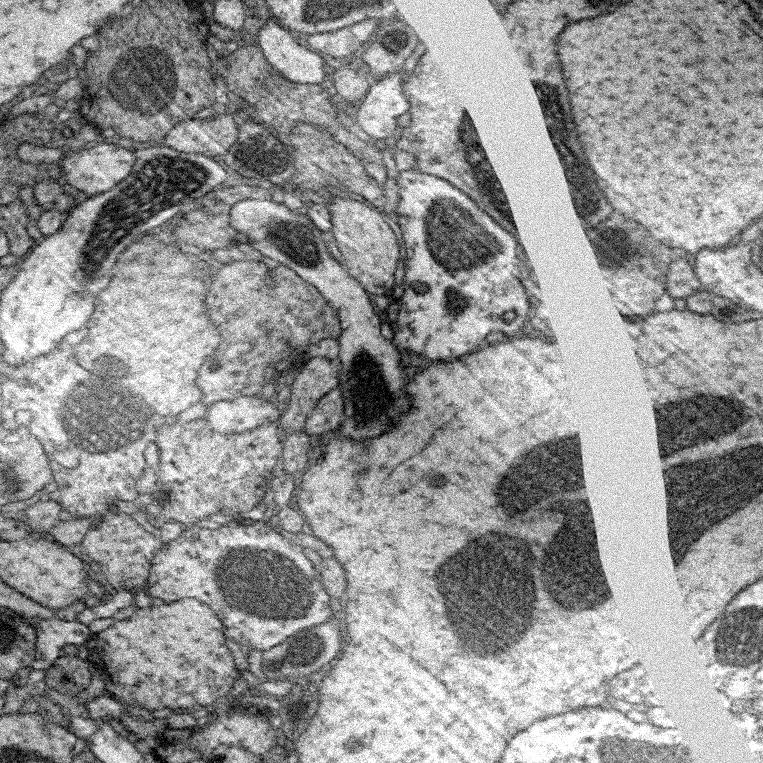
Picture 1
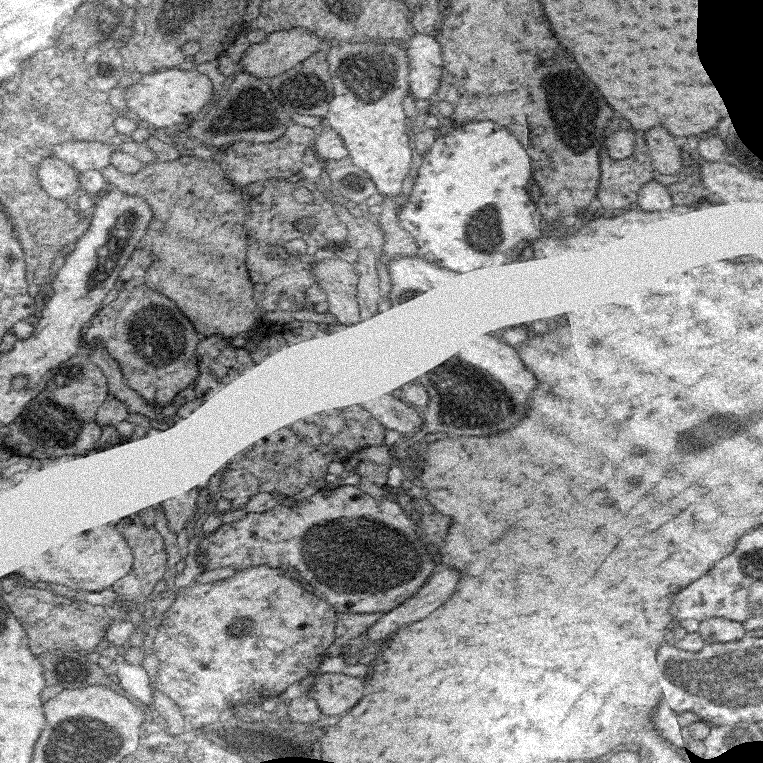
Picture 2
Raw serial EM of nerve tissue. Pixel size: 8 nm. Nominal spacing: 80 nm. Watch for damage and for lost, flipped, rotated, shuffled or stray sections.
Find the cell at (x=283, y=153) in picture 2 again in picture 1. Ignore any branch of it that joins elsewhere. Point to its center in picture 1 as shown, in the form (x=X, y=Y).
(x=208, y=226)

